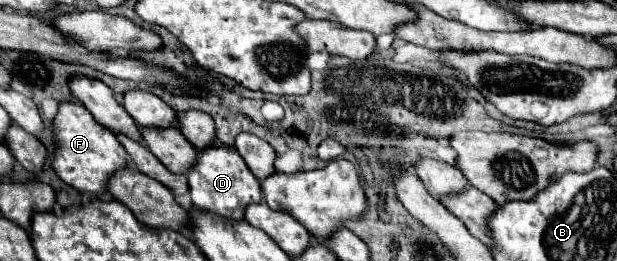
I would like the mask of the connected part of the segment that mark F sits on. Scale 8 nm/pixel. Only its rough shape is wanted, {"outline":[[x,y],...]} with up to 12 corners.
{"outline":[[76,102],[54,118],[56,174],[88,198],[128,168],[116,134]]}

